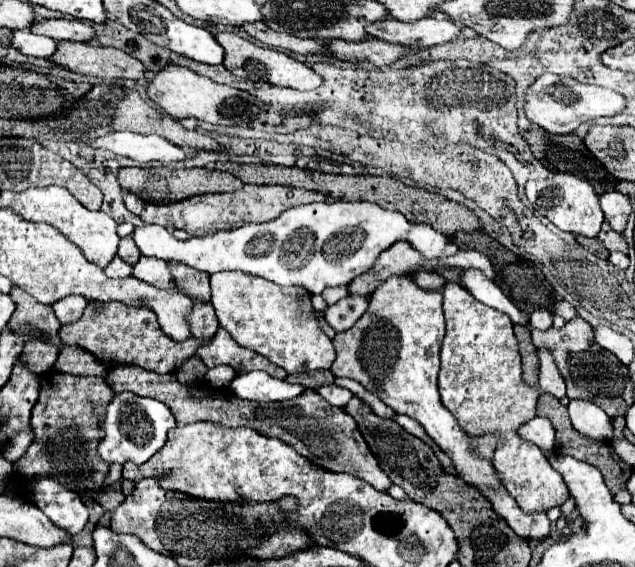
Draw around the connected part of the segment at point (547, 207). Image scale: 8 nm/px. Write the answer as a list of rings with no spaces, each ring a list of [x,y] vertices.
[[[521,166],[521,172],[527,172],[527,174],[523,174],[521,178],[515,178],[515,174],[513,174],[513,180],[515,180],[515,184],[525,182],[526,185],[527,183],[525,198],[529,198],[529,202],[533,204],[533,208],[539,216],[545,216],[559,230],[565,230],[565,232],[571,232],[571,234],[581,234],[581,236],[587,236],[587,238],[595,238],[599,234],[601,224],[603,224],[603,210],[599,208],[599,196],[595,194],[593,186],[589,186],[589,182],[585,182],[585,180],[573,176],[573,174],[549,174],[545,180],[531,180],[531,170],[525,170],[525,166]]]

